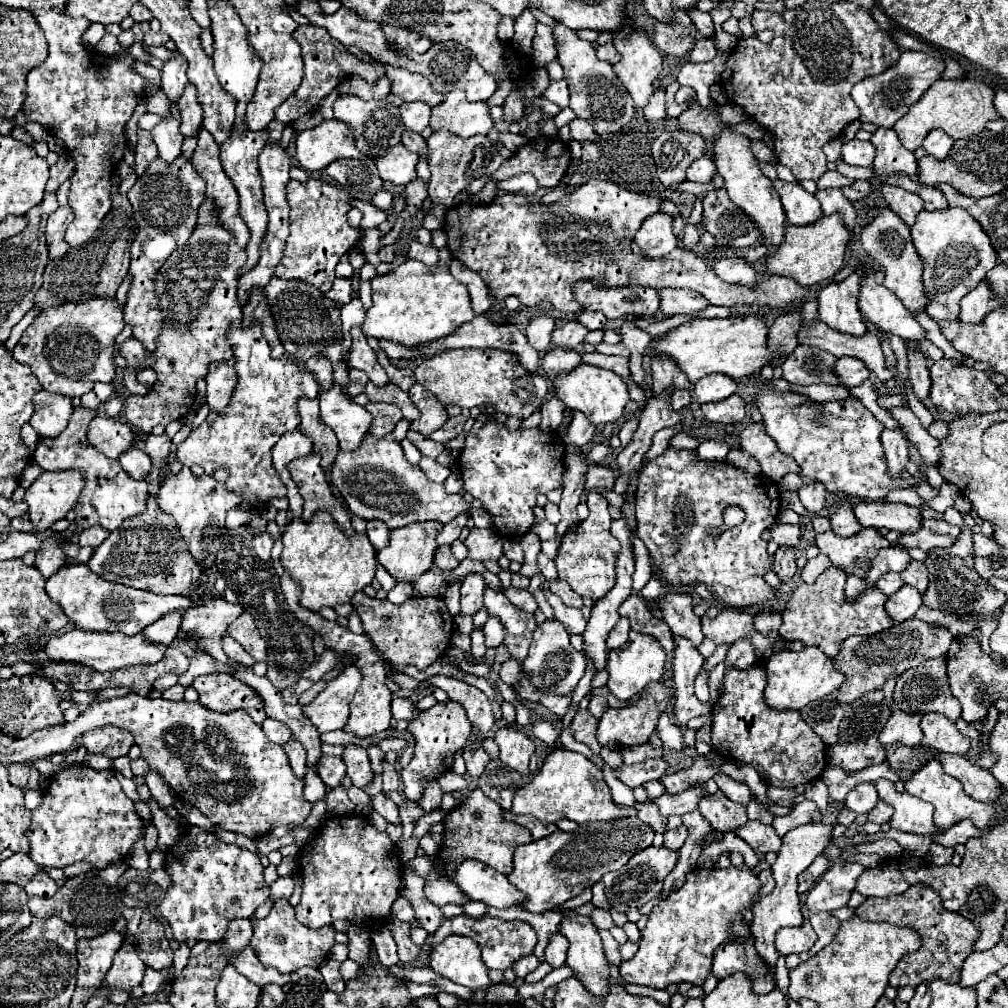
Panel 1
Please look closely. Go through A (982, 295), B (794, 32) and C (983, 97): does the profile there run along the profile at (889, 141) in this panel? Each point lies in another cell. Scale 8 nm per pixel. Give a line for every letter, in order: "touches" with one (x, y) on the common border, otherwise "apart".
A: apart
B: apart
C: touches (901, 141)

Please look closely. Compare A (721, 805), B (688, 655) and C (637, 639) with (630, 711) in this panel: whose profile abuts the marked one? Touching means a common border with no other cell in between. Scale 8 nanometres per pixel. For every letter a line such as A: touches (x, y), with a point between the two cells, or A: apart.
A: apart
B: touches (672, 693)
C: touches (648, 685)

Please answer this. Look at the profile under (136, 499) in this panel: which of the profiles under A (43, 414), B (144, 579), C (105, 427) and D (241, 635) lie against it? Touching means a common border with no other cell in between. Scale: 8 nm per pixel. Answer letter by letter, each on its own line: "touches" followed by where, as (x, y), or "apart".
A: touches (61, 431)
B: touches (140, 512)
C: touches (94, 446)
D: apart

